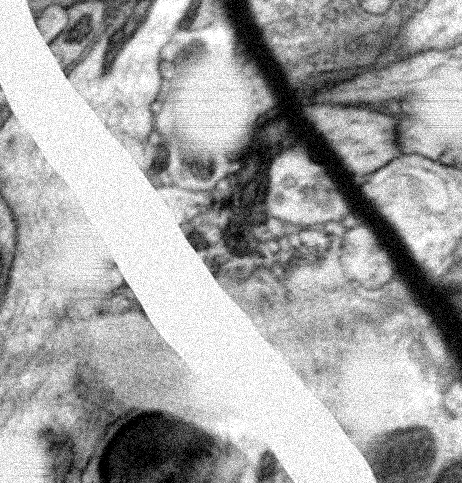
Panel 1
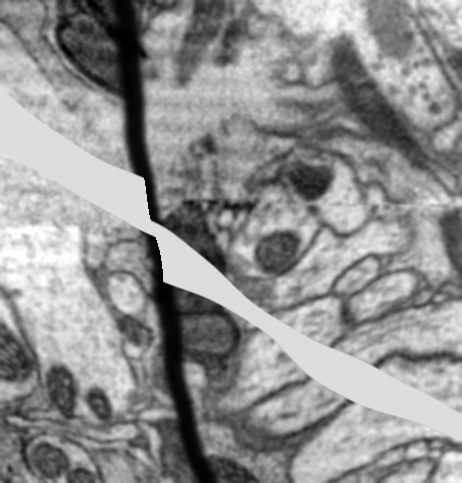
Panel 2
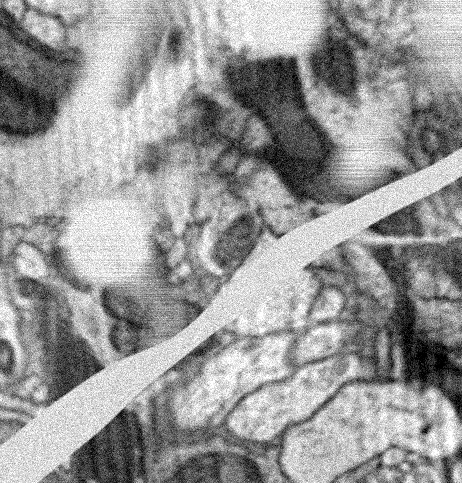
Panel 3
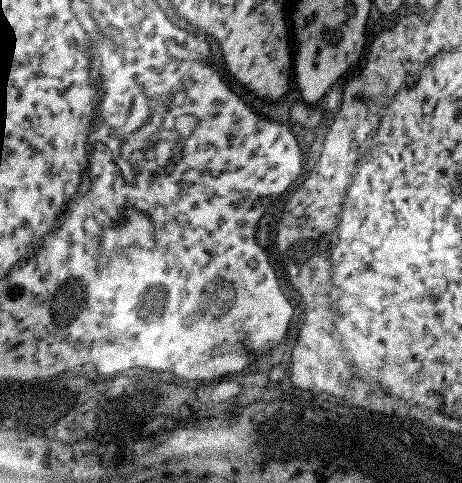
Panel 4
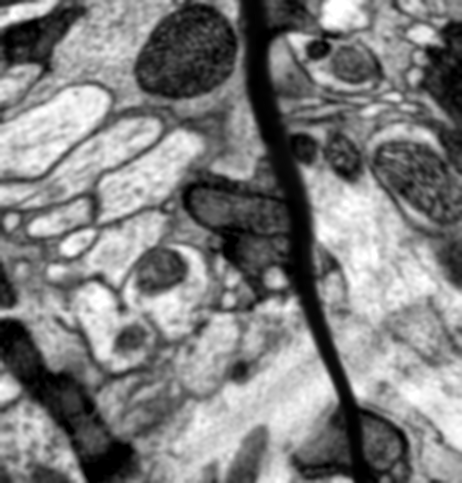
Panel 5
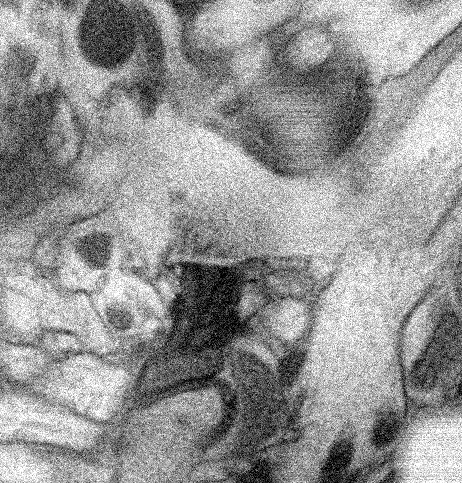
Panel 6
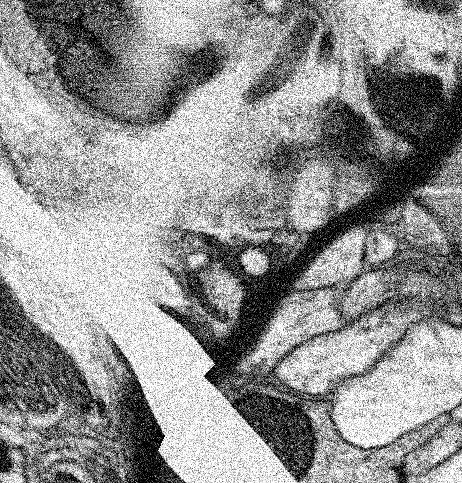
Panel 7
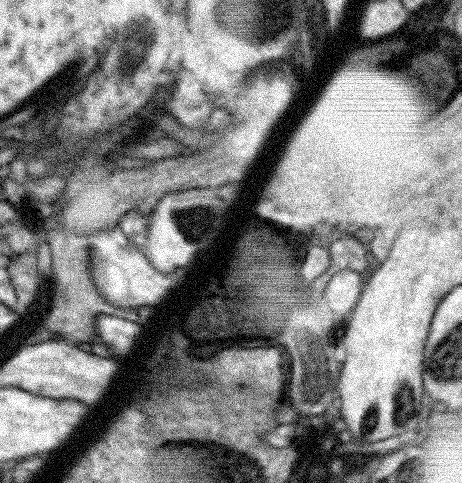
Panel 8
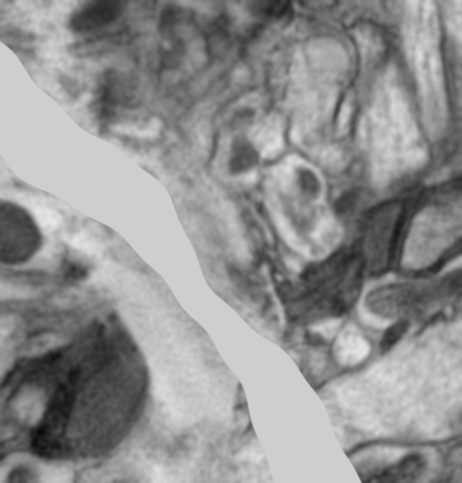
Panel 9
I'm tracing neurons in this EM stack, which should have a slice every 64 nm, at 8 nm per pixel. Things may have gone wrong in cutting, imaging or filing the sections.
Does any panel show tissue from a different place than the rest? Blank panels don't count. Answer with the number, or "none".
4

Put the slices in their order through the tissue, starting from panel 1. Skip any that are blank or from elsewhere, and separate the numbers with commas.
1, 9, 6, 8, 2, 5, 3, 7

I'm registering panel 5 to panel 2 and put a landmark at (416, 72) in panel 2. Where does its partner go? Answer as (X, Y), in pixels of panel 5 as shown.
(32, 465)

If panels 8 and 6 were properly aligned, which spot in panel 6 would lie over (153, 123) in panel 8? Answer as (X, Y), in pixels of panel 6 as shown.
(37, 164)

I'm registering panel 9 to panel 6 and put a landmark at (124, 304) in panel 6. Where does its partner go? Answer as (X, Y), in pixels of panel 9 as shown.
(288, 191)

